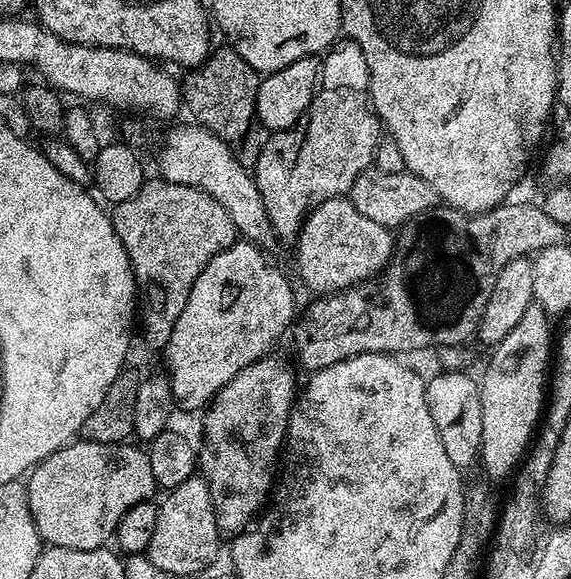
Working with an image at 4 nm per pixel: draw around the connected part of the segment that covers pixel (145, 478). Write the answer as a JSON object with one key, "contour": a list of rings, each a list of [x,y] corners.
{"contour":[[[71,441],[59,451],[53,451],[47,459],[43,459],[29,472],[24,483],[28,505],[32,509],[36,529],[49,546],[81,551],[101,547],[114,530],[116,532],[119,530],[127,511],[138,503],[155,498],[154,491],[159,490],[159,485],[156,477],[152,477],[152,465],[148,461],[146,451],[143,448],[129,447],[130,445],[126,441],[121,443]]]}

